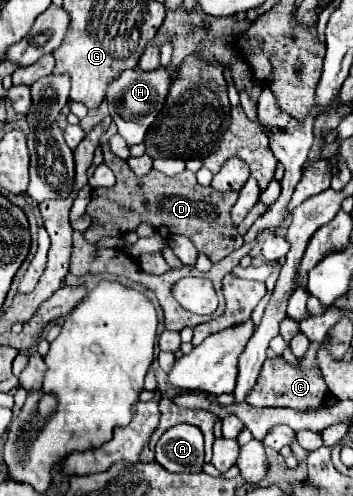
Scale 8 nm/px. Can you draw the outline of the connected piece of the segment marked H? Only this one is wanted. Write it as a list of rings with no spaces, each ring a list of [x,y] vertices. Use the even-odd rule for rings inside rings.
[[[159,67],[155,71],[141,71],[141,69],[129,69],[119,73],[109,85],[107,85],[107,95],[105,101],[109,103],[109,115],[117,123],[119,135],[129,143],[137,145],[145,139],[147,129],[155,121],[159,109],[165,105],[169,87],[173,77],[177,75],[177,69],[169,67]]]

